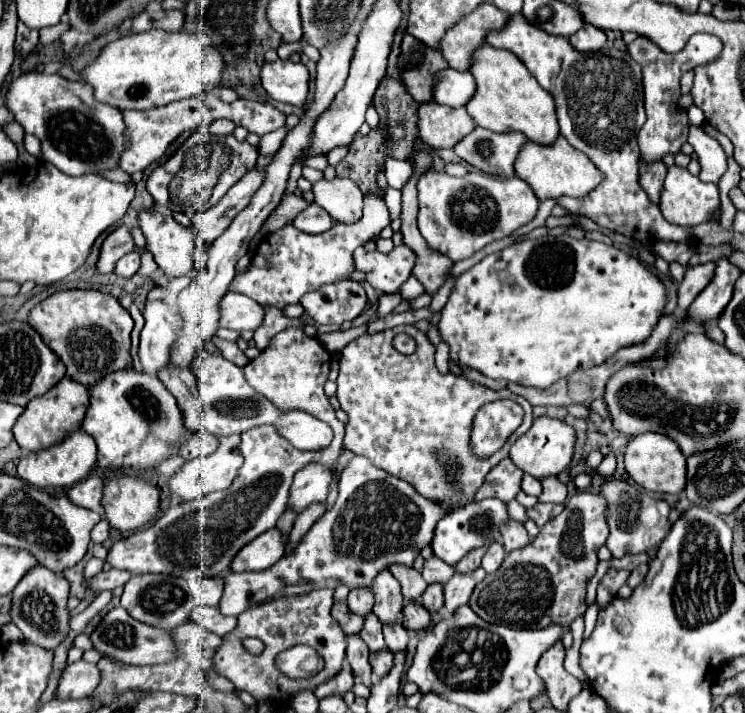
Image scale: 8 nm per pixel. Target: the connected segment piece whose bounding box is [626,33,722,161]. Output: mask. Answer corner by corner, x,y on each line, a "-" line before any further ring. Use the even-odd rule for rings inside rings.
697,33
690,37
686,46
680,53
670,55
660,51
650,39
638,37
632,43
626,45
628,55
636,59
642,65
642,83
644,83
644,103
646,103
646,115
648,121
638,133
638,145
640,145
640,159
644,161
658,161
666,153
676,153
688,139
688,115
682,115
684,109
680,109
680,77
694,69
696,65
704,65
722,51
722,43
716,36
707,33

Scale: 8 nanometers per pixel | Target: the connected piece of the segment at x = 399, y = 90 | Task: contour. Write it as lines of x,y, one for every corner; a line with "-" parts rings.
386,77
386,79
382,79
380,87
376,89
374,107
380,115
378,127
374,131
370,131
366,137
360,137
360,135
354,137
354,141
350,143
348,155
336,165
336,175
356,181
364,193
376,191
376,195
384,197
384,191
376,183
376,173
384,167
384,161
388,157
402,159
402,161
410,157
410,153
414,149
414,141
418,137
416,135
416,107
420,107
420,103
416,99
412,99
412,95
406,91
406,87
400,79

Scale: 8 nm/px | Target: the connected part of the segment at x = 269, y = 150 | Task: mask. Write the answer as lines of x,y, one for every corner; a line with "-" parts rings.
278,129
278,131
272,131
272,133
268,133
268,135
264,135
262,139
260,139
260,145
258,145
258,153
260,155
264,155
264,157
268,157
268,155
272,155
272,153
276,153
276,149
280,147
280,143
282,143
282,139
284,139
284,135
288,133
288,129

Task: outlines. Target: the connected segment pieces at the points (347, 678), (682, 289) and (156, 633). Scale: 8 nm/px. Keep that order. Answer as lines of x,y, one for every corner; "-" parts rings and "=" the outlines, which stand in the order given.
344,667
338,675
334,675
332,679
328,679
326,683
322,683
320,687
314,689
316,697
328,697
328,695
344,695
346,691
350,691
354,685
354,675
350,667
=
704,263
704,265
690,265
686,269
684,281
678,285
678,307
686,311
690,303
696,299
696,295
706,287
706,283
712,279
714,273
714,263
=
114,607
102,617
102,621
90,633
90,641
102,657
112,657
126,665
156,665
176,657
176,649
168,631
132,619
122,607

